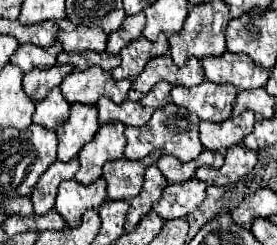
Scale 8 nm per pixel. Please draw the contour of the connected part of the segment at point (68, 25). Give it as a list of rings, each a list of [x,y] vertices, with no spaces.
[[[63,18],[63,20],[59,20],[57,40],[63,44],[65,52],[87,52],[87,50],[103,52],[107,34],[99,26],[93,26],[93,28],[91,26],[75,26],[73,22]]]

